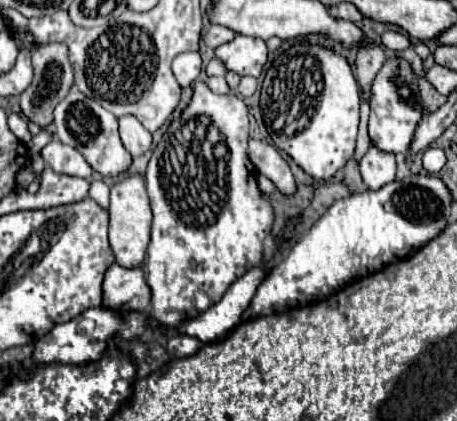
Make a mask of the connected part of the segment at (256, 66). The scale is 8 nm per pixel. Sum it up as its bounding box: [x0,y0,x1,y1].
[216,34,268,78]

